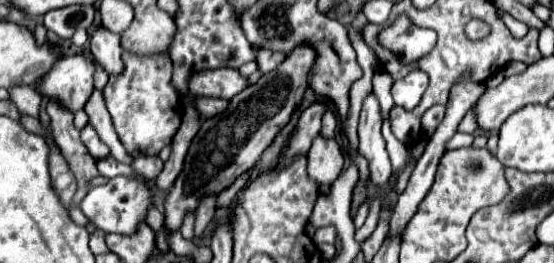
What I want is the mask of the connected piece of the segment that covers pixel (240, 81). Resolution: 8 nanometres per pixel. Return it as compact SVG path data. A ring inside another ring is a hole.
M232 68L200 70L188 78L188 92L194 96L214 96L230 100L242 88L246 88L246 78Z

